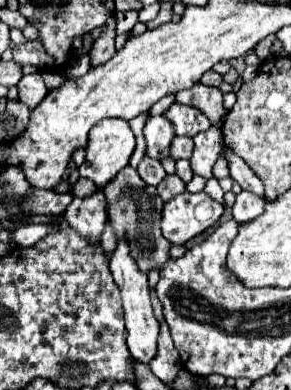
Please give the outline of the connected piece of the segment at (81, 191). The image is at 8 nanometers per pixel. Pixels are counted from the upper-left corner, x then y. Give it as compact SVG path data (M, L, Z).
M79 178L79 180L77 180L77 184L73 186L73 194L75 194L77 198L93 196L97 190L99 190L99 188L97 188L97 186L95 186L95 182L93 182L93 180L89 180L89 178Z

